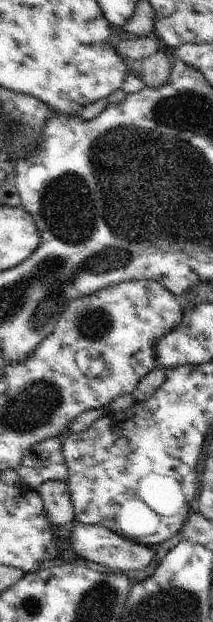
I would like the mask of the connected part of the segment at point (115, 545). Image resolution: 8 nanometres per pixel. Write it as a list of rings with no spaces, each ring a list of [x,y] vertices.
[[[76,522],[71,528],[69,539],[66,541],[70,549],[74,551],[73,555],[84,561],[94,562],[105,565],[109,569],[118,572],[120,575],[127,571],[143,571],[149,563],[154,562],[155,549],[148,545],[139,545],[135,540],[125,539],[125,536],[113,533],[102,525],[83,524]]]

